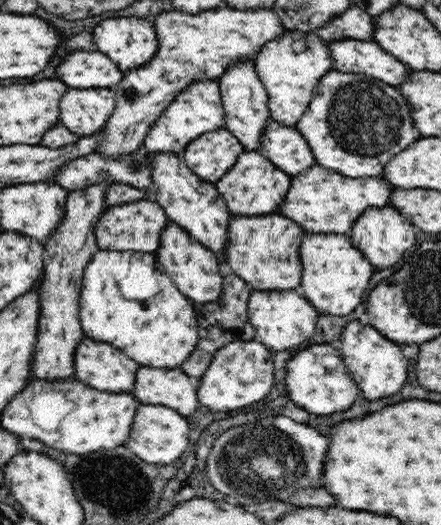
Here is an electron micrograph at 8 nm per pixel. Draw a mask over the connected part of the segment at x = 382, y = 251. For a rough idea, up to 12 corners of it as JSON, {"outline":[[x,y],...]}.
{"outline":[[396,209],[364,211],[348,233],[376,267],[392,267],[416,243]]}

